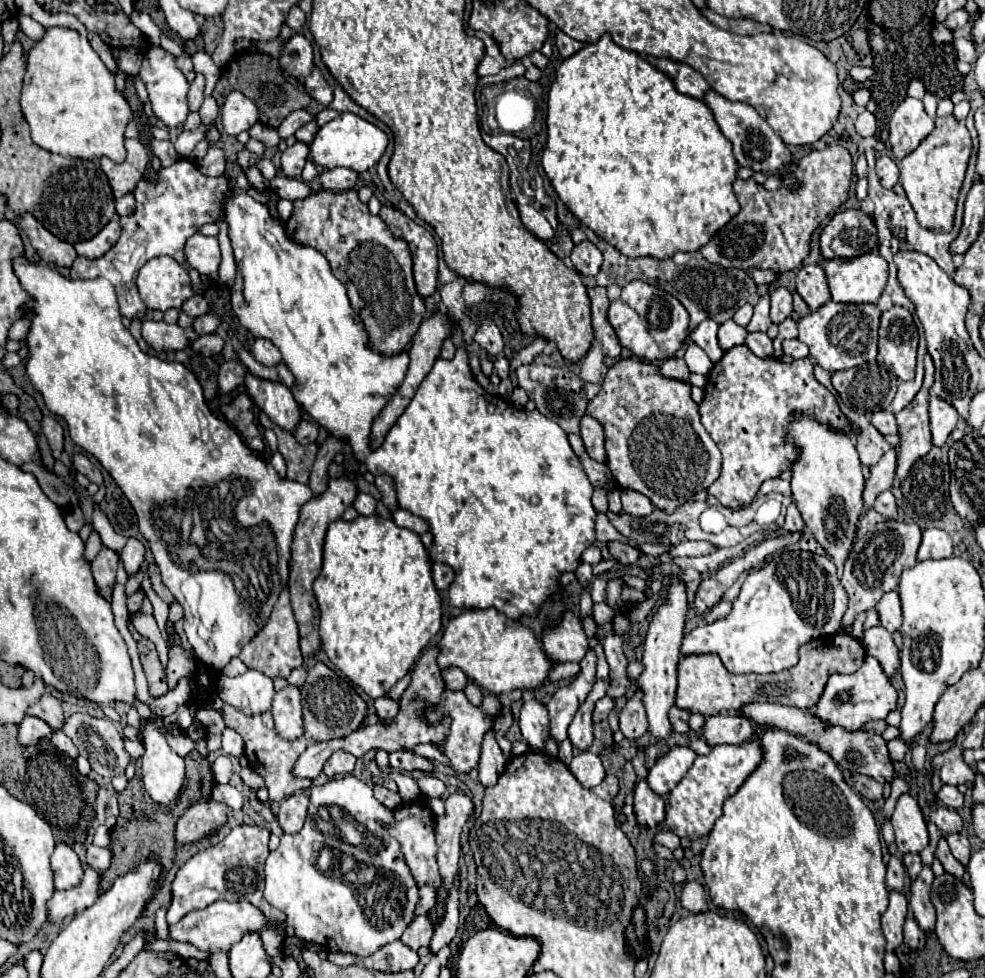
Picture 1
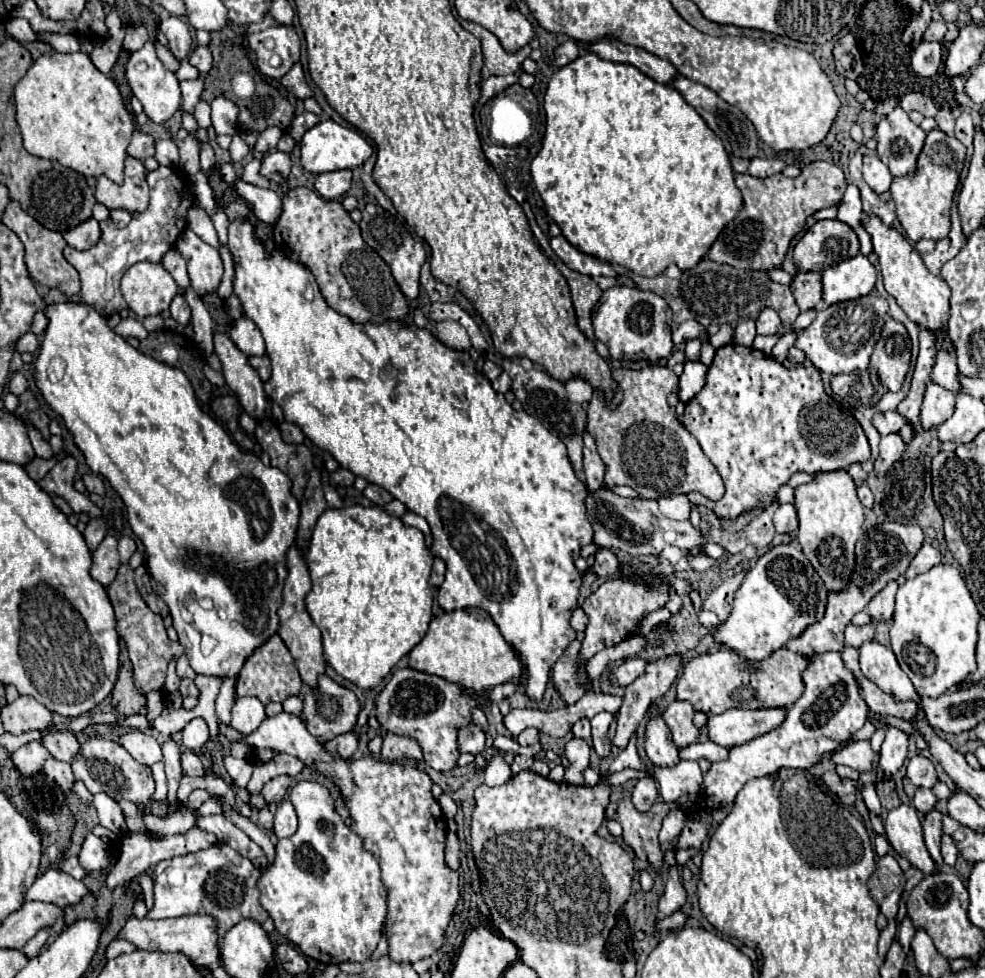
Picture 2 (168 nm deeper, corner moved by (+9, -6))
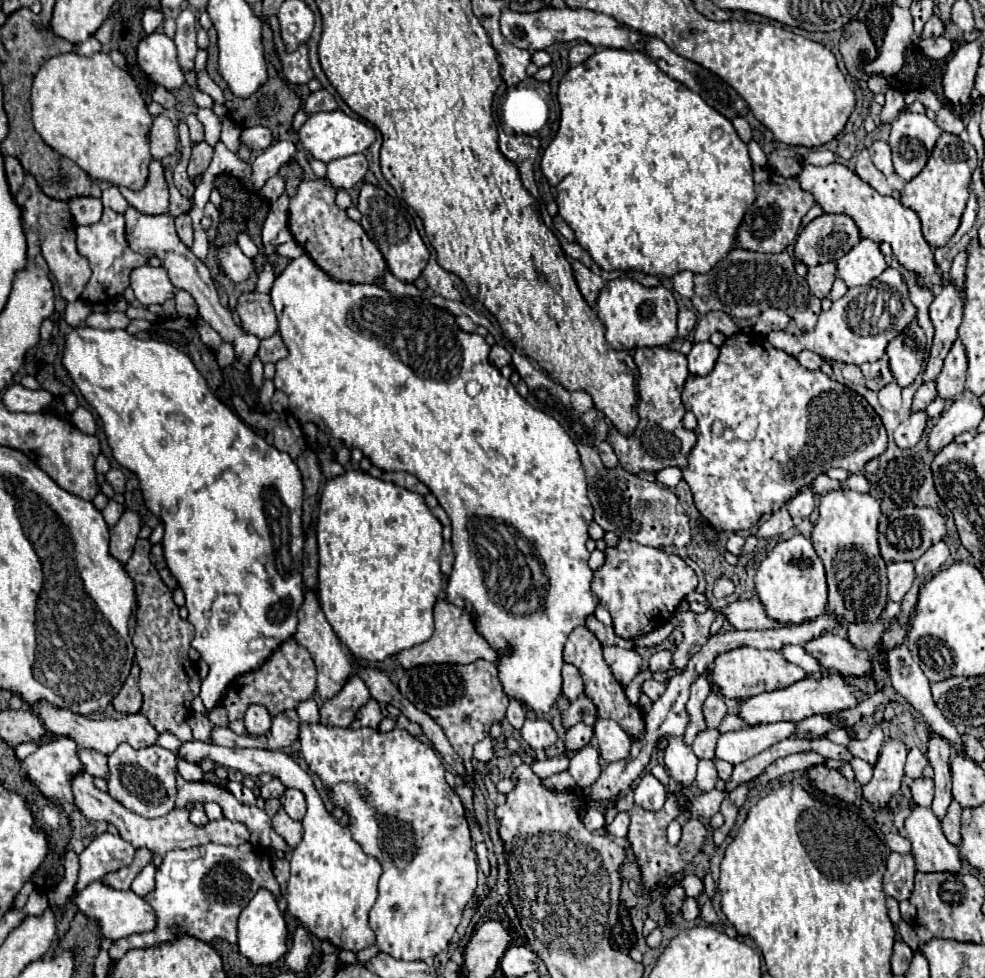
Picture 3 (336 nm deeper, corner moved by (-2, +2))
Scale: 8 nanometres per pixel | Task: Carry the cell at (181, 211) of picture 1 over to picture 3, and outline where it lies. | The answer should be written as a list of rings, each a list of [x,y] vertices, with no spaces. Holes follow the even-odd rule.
[[[104,209],[100,223],[76,227],[76,247],[78,247],[80,255],[88,257],[90,267],[92,267],[92,277],[90,277],[90,281],[88,281],[84,293],[82,293],[82,299],[90,301],[90,303],[108,303],[118,293],[122,293],[124,285],[112,285],[114,277],[118,275],[118,271],[114,271],[114,263],[124,263],[124,261],[128,263],[130,259],[124,259],[124,257],[142,257],[142,263],[146,261],[144,255],[136,255],[128,247],[128,241],[124,237],[124,215],[114,213],[112,209]]]

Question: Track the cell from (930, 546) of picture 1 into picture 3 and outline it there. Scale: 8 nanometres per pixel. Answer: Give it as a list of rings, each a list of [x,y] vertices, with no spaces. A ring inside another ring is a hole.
[[[944,541],[934,543],[914,565],[916,565],[916,575],[920,579],[928,579],[932,577],[944,563],[950,561],[950,551],[946,547]]]

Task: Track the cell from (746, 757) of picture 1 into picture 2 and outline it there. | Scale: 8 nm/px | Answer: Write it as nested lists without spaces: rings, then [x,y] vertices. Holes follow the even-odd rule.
[[[823,653],[809,657],[809,667],[803,673],[805,693],[803,697],[789,709],[781,727],[759,735],[739,747],[729,749],[729,757],[717,763],[711,763],[711,769],[703,775],[703,791],[699,793],[697,801],[689,809],[671,809],[669,815],[663,819],[663,827],[659,833],[659,841],[673,841],[681,835],[689,815],[693,811],[703,809],[721,809],[733,803],[735,795],[741,787],[763,775],[771,775],[781,767],[787,769],[811,769],[823,759],[823,753],[835,751],[843,745],[855,731],[863,727],[867,721],[869,707],[861,697],[861,689],[857,687],[857,677],[845,667],[839,653]]]

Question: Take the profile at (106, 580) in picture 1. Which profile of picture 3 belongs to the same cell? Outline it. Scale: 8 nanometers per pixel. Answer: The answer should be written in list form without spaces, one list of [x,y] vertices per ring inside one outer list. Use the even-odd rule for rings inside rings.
[[[126,509],[120,521],[110,527],[110,553],[124,565],[134,549],[134,543],[140,533],[140,513]]]

